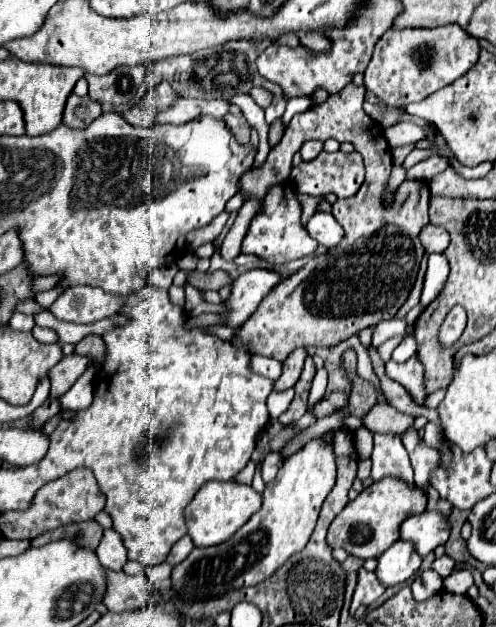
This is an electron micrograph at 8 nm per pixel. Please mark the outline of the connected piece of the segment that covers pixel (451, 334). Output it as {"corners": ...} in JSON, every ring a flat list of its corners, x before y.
{"corners":[[454,306,440,326,440,346,450,348,463,333,467,323,467,313,462,306]]}

